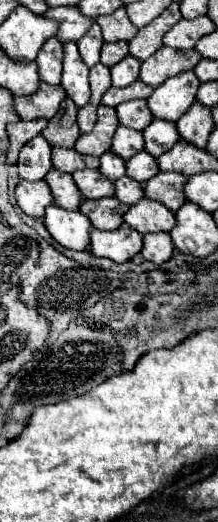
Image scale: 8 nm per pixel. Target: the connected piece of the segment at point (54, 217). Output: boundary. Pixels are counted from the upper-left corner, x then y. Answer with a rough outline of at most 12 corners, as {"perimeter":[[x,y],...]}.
{"perimeter":[[46,207],[52,239],[74,251],[88,249],[92,223],[80,211]]}

